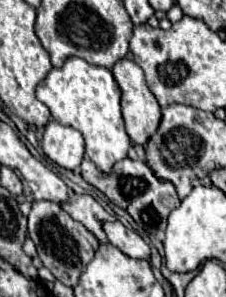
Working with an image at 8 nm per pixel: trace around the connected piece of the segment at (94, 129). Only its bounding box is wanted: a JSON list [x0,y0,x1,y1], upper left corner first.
[36,58,132,172]

